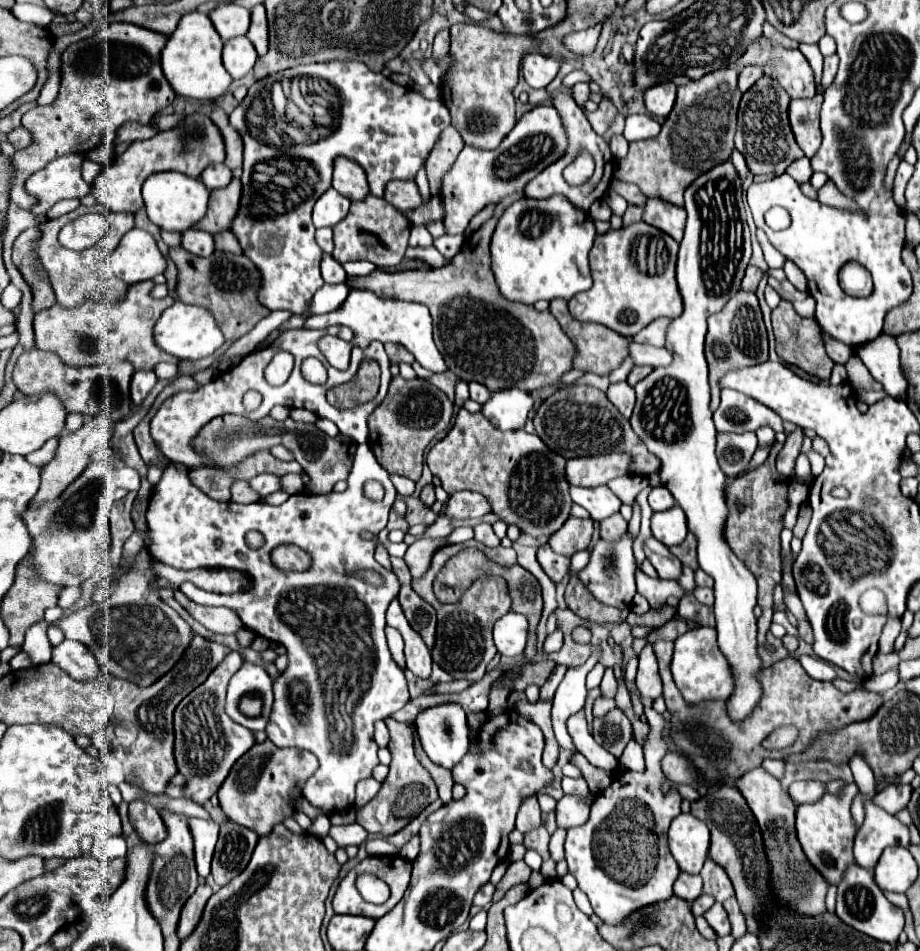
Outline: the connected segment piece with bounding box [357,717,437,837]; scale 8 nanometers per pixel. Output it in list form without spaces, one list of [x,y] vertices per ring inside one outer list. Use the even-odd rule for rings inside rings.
[[[391,717],[385,719],[391,741],[389,741],[389,751],[391,751],[391,765],[389,765],[389,775],[381,785],[381,791],[373,801],[369,801],[365,807],[357,811],[357,823],[367,831],[367,833],[377,833],[383,837],[389,837],[397,831],[401,831],[413,817],[417,817],[427,805],[431,805],[437,799],[437,787],[431,775],[421,767],[421,763],[415,757],[413,751],[413,731],[409,723],[399,723]]]

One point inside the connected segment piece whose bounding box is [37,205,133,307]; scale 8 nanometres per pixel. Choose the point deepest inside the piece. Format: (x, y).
(76, 276)

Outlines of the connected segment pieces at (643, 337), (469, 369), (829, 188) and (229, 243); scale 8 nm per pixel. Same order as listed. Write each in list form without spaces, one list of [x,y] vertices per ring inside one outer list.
[[[671,319],[653,321],[651,325],[647,325],[647,329],[641,329],[641,333],[635,335],[631,341],[635,341],[635,343],[645,343],[645,345],[653,345],[653,347],[663,347],[665,329],[667,329],[669,323],[671,323]]]
[[[489,219],[465,241],[465,253],[439,269],[417,271],[383,271],[375,269],[367,277],[347,277],[351,289],[369,289],[383,299],[419,301],[429,307],[433,317],[433,339],[447,367],[463,381],[477,381],[489,391],[517,387],[535,391],[559,387],[561,375],[571,369],[575,347],[561,331],[549,311],[537,311],[533,305],[507,301],[493,279],[489,241],[497,219]]]
[[[827,181],[821,189],[819,189],[819,201],[825,205],[833,205],[833,207],[841,207],[841,209],[857,209],[857,205],[847,199],[833,181]]]
[[[223,231],[215,235],[215,249],[223,253],[235,253],[235,255],[241,253],[241,245],[231,231]]]

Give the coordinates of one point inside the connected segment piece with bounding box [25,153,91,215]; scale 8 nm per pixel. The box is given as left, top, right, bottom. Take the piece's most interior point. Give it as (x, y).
(62, 179)

